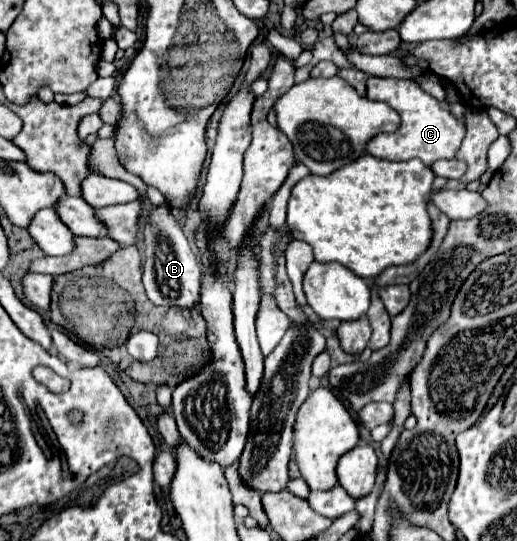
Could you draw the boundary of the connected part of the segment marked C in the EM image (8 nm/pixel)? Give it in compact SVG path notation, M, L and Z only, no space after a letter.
M369 76L367 78L367 98L389 104L401 116L401 126L397 132L379 134L367 144L369 154L373 154L381 160L395 160L395 162L419 158L427 166L431 166L433 162L437 162L441 158L455 158L455 154L465 138L465 124L459 122L443 102L439 102L433 96L429 96L427 92L423 92L417 82Z

